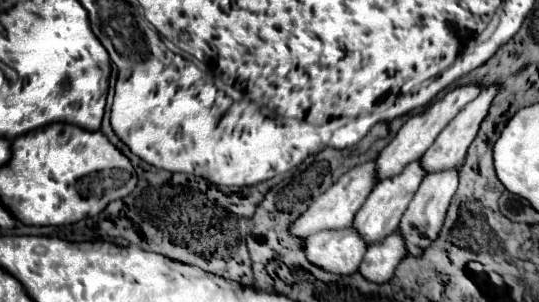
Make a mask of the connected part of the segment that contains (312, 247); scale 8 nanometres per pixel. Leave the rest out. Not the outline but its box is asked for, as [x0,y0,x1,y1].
[305,225,367,275]

